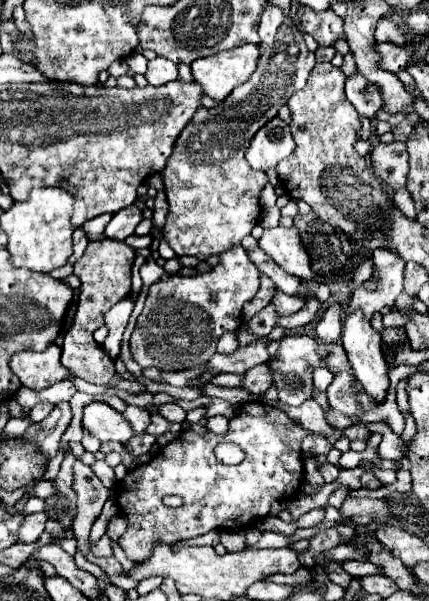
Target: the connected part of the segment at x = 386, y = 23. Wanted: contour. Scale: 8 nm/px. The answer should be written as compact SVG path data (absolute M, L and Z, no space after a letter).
M383 16L375 28L375 40L377 42L393 42L393 44L403 46L403 42L407 42L407 36L405 36L403 28L391 16Z

